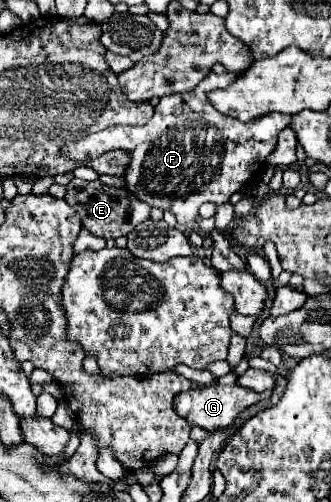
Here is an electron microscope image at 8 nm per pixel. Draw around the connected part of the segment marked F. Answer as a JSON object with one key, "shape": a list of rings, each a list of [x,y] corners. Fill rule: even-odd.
{"shape":[[[231,72],[209,74],[191,92],[163,96],[159,100],[159,104],[155,106],[155,114],[153,114],[151,122],[147,122],[145,126],[109,126],[101,132],[89,134],[83,140],[63,144],[61,154],[67,158],[75,158],[75,160],[89,160],[89,158],[97,158],[97,156],[105,154],[107,150],[117,150],[117,148],[127,150],[131,154],[131,162],[127,164],[127,170],[125,170],[127,192],[135,194],[135,198],[139,198],[141,202],[147,202],[153,208],[173,212],[177,222],[181,226],[187,226],[199,216],[201,204],[205,204],[205,202],[213,202],[217,206],[225,204],[225,202],[229,202],[229,198],[235,192],[239,192],[247,184],[251,184],[257,178],[257,172],[261,172],[261,168],[265,166],[267,156],[275,150],[277,134],[283,128],[287,128],[291,122],[291,116],[275,114],[275,112],[265,114],[263,118],[257,118],[255,122],[239,122],[231,116],[217,112],[213,108],[213,104],[209,102],[207,94],[211,90],[227,88],[231,82],[235,82],[235,76],[237,74],[231,74]]]}

